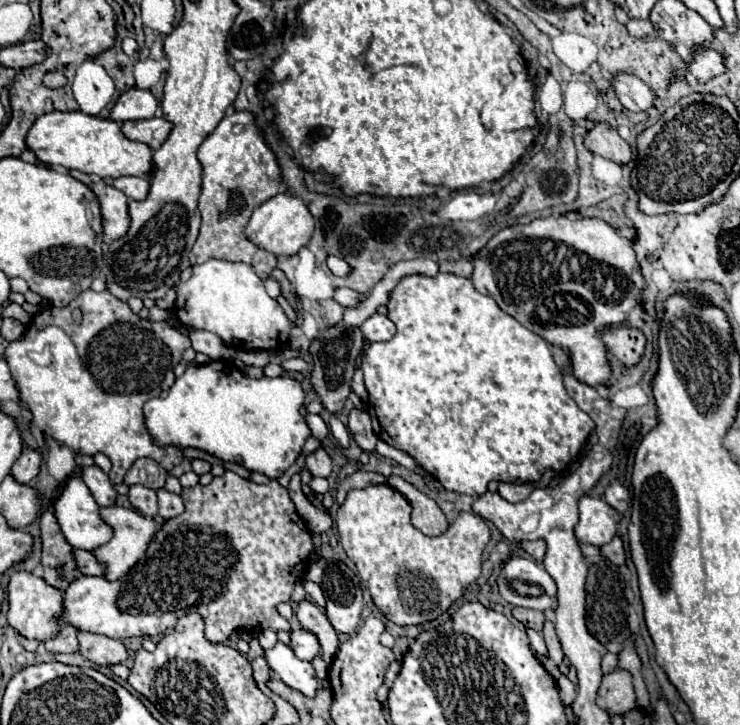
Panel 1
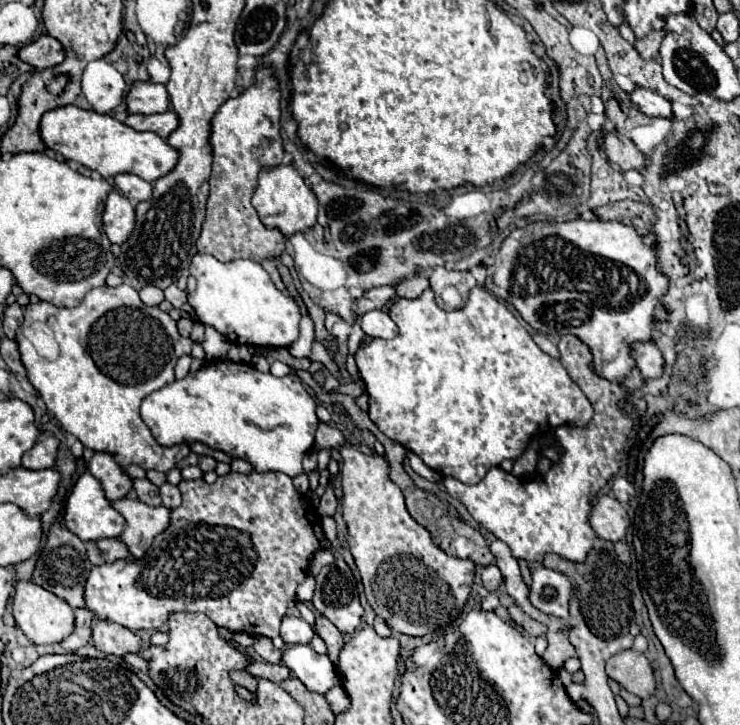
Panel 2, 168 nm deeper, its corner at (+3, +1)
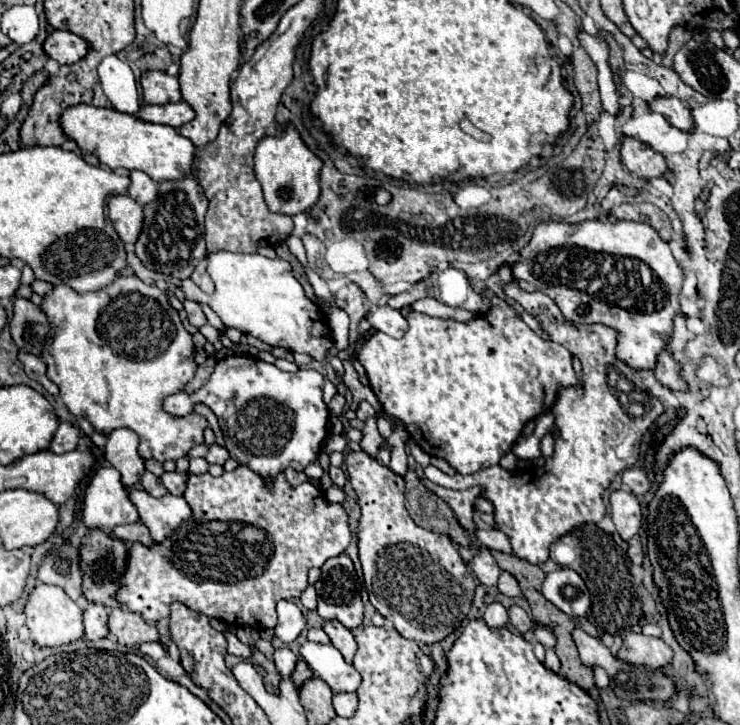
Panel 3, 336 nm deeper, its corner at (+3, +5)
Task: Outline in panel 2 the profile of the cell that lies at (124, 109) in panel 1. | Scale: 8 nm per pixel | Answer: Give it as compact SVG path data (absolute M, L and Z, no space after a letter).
M137 81L133 83L129 95L127 95L127 111L129 113L163 113L171 105L169 93L165 85L153 83L153 81Z

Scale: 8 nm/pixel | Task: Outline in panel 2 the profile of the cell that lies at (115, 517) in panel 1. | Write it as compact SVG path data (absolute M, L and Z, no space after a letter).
M119 499L113 507L127 519L127 527L121 535L133 557L143 557L153 539L169 527L171 511L163 505L151 507L139 499Z

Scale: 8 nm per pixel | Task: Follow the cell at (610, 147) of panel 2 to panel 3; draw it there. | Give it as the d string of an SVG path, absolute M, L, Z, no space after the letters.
M625 137L621 141L619 151L621 151L621 163L637 177L653 179L653 177L663 177L667 173L665 157L633 137Z

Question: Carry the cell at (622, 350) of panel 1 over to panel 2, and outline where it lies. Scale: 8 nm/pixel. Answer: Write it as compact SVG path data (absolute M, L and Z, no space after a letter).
M653 341L647 343L635 343L631 347L631 355L639 367L639 371L643 373L643 377L651 379L651 377L661 377L663 375L663 355L661 351L655 347Z

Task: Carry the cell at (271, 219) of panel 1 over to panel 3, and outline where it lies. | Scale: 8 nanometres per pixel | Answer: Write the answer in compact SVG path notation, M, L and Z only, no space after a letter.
M287 127L281 137L265 137L257 145L255 153L255 175L263 187L265 203L271 213L299 215L313 209L319 201L319 169L321 161L303 145L299 133Z

